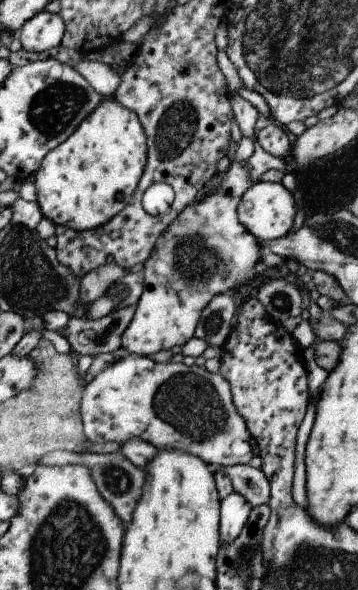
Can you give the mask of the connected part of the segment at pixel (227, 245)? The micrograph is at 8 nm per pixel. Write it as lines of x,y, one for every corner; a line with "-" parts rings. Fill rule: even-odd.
228,142
226,156
229,165
226,171
216,172
219,184
213,192
207,194
202,200
191,201
177,214
170,225
155,239
151,254
144,260
142,266
143,286
142,292
135,305
133,318
121,335
121,349
135,352
141,357
155,354
159,350
168,350
171,346
182,346
191,337
203,307
211,297
219,293
229,293
239,285
249,283
256,274
256,266
260,261
260,242
238,221
237,205
242,194
254,183
249,181
247,163
233,160
237,143

